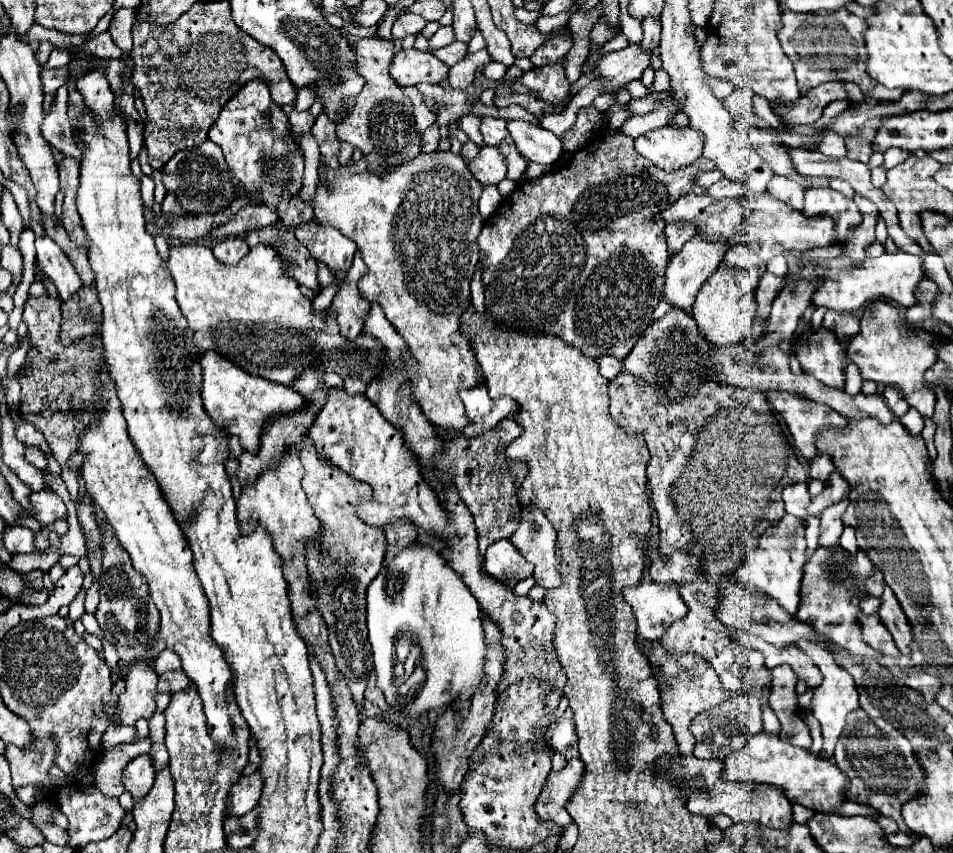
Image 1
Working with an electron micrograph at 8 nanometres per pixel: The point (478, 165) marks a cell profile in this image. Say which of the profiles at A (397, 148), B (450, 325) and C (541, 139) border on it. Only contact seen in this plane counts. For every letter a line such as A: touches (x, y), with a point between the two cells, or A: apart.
A: apart
B: touches (475, 178)
C: apart

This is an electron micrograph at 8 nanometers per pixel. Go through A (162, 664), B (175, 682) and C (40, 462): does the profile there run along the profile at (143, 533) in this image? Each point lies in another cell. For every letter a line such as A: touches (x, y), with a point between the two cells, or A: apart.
A: touches (177, 655)
B: touches (185, 674)
C: apart

